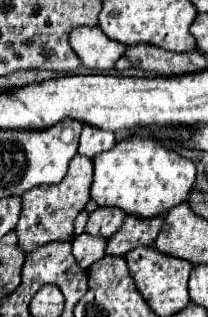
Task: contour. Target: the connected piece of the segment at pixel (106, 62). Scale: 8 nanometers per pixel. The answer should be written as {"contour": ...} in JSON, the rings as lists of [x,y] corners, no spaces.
{"contour":[[[80,27],[70,33],[70,43],[74,53],[80,57],[82,65],[88,69],[112,69],[118,57],[124,53],[126,45],[120,45],[108,37],[100,27]]]}

